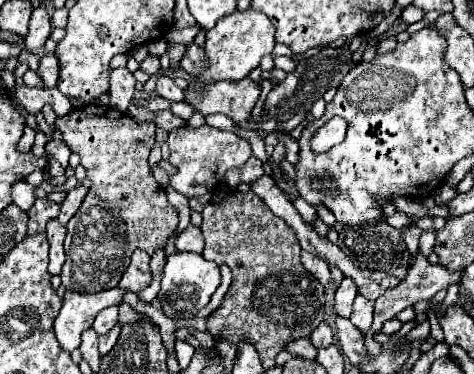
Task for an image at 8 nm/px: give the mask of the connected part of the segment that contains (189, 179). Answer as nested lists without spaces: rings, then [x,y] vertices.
[[[210,125],[182,127],[178,131],[172,131],[168,137],[168,147],[170,165],[174,167],[174,173],[170,175],[170,185],[186,197],[202,197],[206,191],[222,183],[228,169],[244,165],[252,155],[250,143],[246,139],[240,139],[230,131],[214,129]]]

